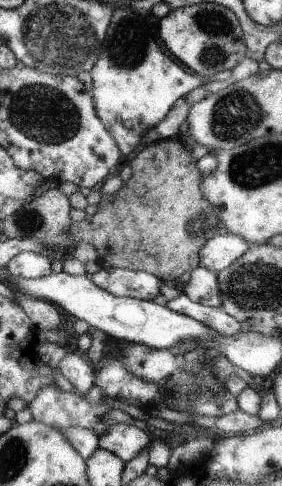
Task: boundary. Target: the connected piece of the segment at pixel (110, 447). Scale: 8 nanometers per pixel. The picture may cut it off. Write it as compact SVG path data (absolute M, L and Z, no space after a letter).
M114 424L99 436L99 448L112 452L125 464L151 443L150 436L133 424Z

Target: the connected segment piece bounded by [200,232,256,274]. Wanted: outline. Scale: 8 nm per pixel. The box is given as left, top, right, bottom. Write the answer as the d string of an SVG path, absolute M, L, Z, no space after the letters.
M220 233L208 240L201 254L200 267L210 269L216 274L228 269L236 260L242 258L256 248L256 244L248 242L246 238L231 233Z

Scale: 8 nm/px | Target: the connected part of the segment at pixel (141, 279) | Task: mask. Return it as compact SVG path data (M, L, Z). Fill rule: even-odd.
M108 268L96 272L92 282L116 297L153 301L160 295L163 282L147 271Z

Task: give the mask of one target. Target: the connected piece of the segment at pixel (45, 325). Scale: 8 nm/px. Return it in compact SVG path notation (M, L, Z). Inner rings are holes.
M15 294L18 305L24 310L24 313L35 322L37 330L50 331L58 330L64 323L62 316L54 304L42 298L30 298L24 294Z

